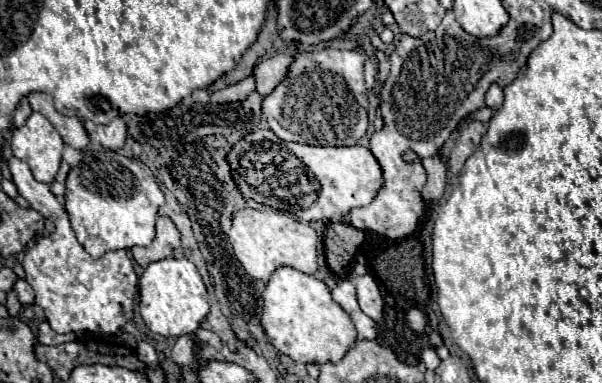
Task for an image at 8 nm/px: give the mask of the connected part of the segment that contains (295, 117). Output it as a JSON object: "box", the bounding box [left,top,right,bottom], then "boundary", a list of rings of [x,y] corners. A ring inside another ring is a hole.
{"box":[262,47,368,147],"boundary":[[[326,47],[322,51],[298,53],[286,79],[262,101],[262,111],[266,115],[268,127],[282,139],[304,145],[322,145],[322,147],[350,147],[356,145],[358,139],[366,133],[368,127],[368,95],[364,89],[364,61],[366,53],[362,49],[332,49]]]}

